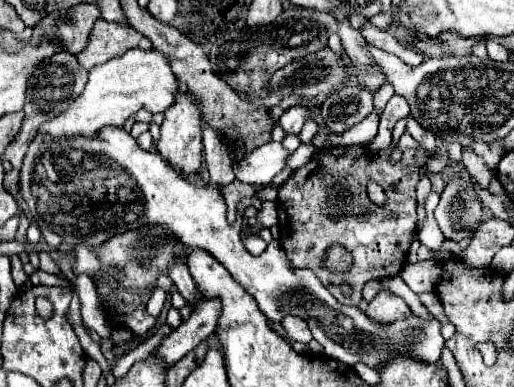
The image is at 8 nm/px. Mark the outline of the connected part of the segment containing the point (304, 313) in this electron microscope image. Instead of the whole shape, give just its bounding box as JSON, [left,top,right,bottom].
[20,127,444,369]

